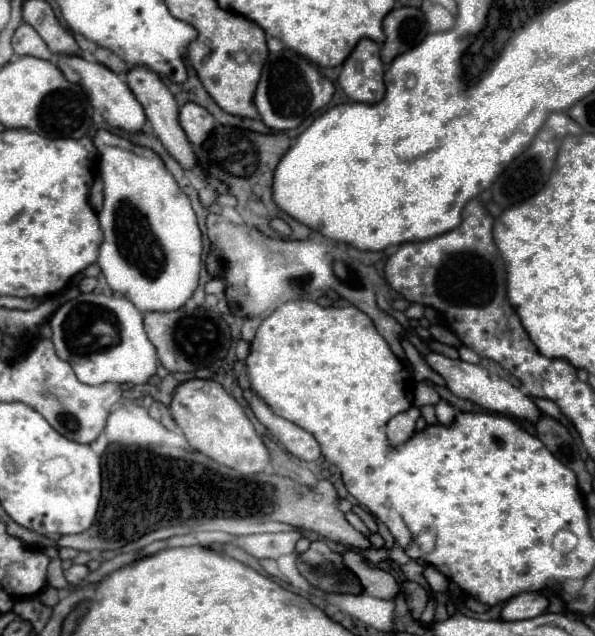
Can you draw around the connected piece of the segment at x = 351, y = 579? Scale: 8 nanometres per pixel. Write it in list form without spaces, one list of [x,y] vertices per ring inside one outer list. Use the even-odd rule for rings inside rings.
[[[322,540],[310,544],[310,548],[296,558],[298,572],[318,590],[328,594],[362,594],[362,584],[350,572],[342,556],[332,552]]]

